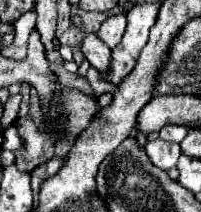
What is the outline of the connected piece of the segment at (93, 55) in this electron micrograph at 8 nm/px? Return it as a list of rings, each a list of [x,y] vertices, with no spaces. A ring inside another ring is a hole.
[[[86,34],[82,40],[82,54],[86,56],[86,60],[100,72],[106,74],[108,66],[110,66],[110,48],[96,36],[96,34]]]

